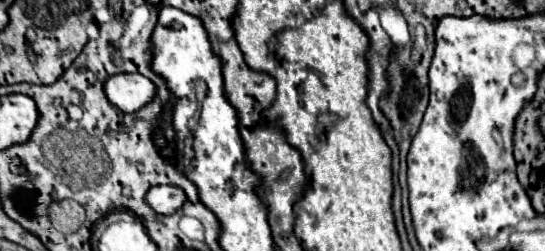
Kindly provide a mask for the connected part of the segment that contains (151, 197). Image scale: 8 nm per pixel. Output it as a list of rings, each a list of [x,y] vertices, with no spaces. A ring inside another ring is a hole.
[[[156,185],[148,191],[146,201],[156,213],[172,215],[186,203],[186,193],[176,185]]]

